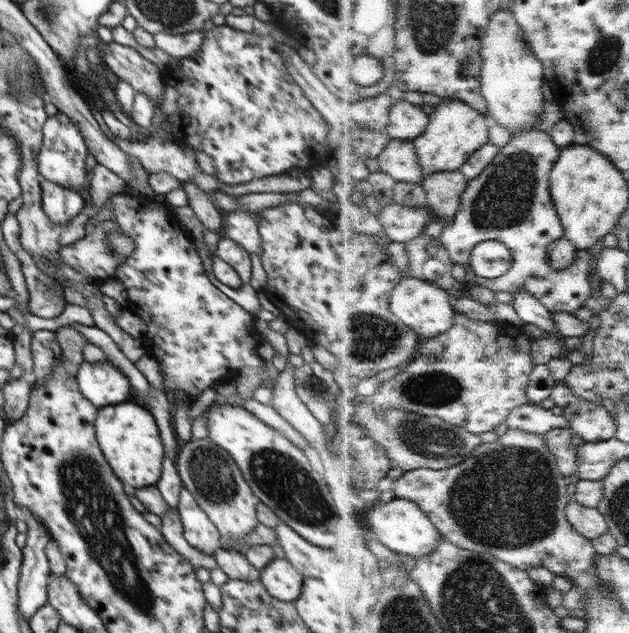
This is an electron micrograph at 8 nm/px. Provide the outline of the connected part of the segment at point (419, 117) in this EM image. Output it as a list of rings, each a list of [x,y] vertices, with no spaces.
[[[398,100],[390,110],[390,126],[386,128],[390,136],[397,139],[415,140],[431,125],[429,115],[422,105],[408,100]]]

